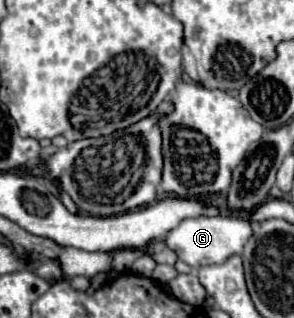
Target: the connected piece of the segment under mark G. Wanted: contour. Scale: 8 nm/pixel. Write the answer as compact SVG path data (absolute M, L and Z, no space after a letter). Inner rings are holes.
M200 216L200 218L182 220L164 240L166 246L170 246L180 260L190 264L192 268L200 268L206 264L220 264L230 256L240 254L244 242L248 242L250 236L252 236L252 226L246 220L232 218L232 216L216 216L216 218Z

